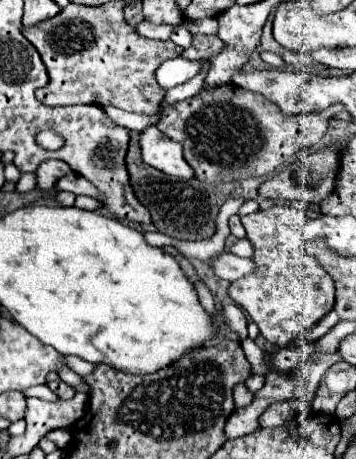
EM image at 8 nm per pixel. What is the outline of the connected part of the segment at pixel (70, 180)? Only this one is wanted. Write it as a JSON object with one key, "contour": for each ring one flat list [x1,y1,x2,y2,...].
{"contour":[[69,173,69,175,61,177,61,179,57,181,57,189,59,189,59,191,71,191,71,193,75,193,75,195,87,195,87,197,97,199,101,205,105,205,105,203,103,203,105,199,101,197,99,189,93,187,85,177,81,177,81,175,77,175,77,173]]}

